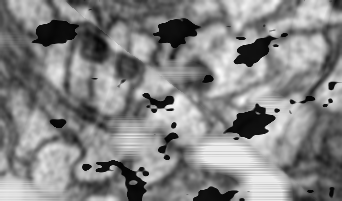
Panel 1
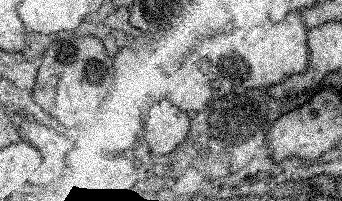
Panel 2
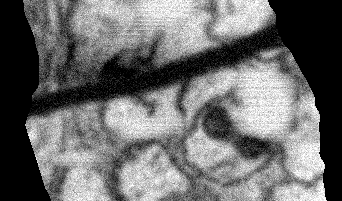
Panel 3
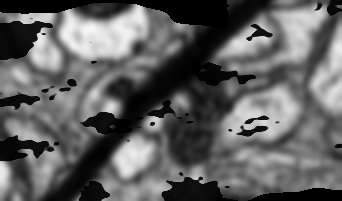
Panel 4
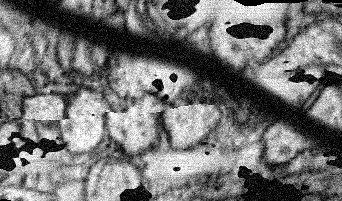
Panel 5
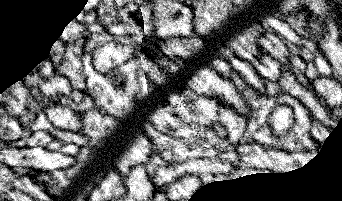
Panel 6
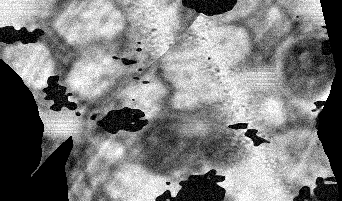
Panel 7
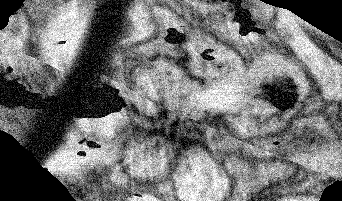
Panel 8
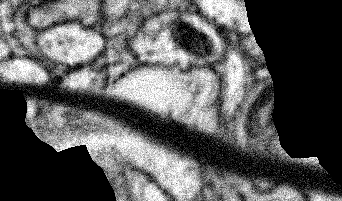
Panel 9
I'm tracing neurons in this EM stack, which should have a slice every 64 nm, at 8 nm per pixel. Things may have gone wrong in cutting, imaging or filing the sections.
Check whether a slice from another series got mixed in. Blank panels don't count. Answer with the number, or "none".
6

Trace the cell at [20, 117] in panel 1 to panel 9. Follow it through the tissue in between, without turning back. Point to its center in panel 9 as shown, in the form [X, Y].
[81, 4]

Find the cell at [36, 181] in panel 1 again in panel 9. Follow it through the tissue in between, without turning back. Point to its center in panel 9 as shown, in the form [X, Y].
[73, 46]

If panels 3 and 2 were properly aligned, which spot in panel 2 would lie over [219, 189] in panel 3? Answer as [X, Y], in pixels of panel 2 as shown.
[31, 102]

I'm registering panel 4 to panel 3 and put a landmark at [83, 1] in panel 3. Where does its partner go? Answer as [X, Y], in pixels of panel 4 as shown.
[295, 125]

